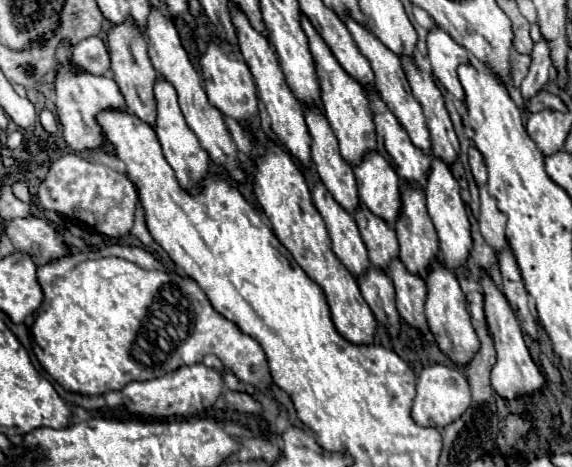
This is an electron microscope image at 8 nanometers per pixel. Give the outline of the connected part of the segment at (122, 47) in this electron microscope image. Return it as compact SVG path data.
M129 16L125 22L121 24L109 24L109 32L107 32L107 48L111 54L111 70L113 70L113 78L127 102L127 108L139 116L141 120L145 120L147 124L153 124L153 116L155 116L155 98L153 98L153 82L157 78L157 72L149 60L147 54L147 42L143 36L143 30L135 24L135 20Z

